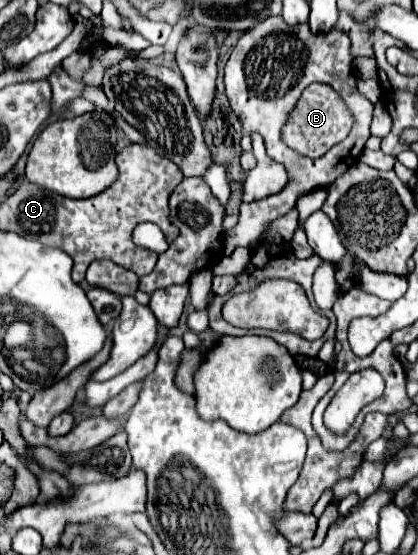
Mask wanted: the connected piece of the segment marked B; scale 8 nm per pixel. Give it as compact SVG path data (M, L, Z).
M312 83L304 89L304 93L298 99L298 107L294 107L288 115L288 123L282 127L282 141L306 157L322 157L332 145L340 143L352 127L352 115L346 111L346 105L342 103L340 95L330 85Z

